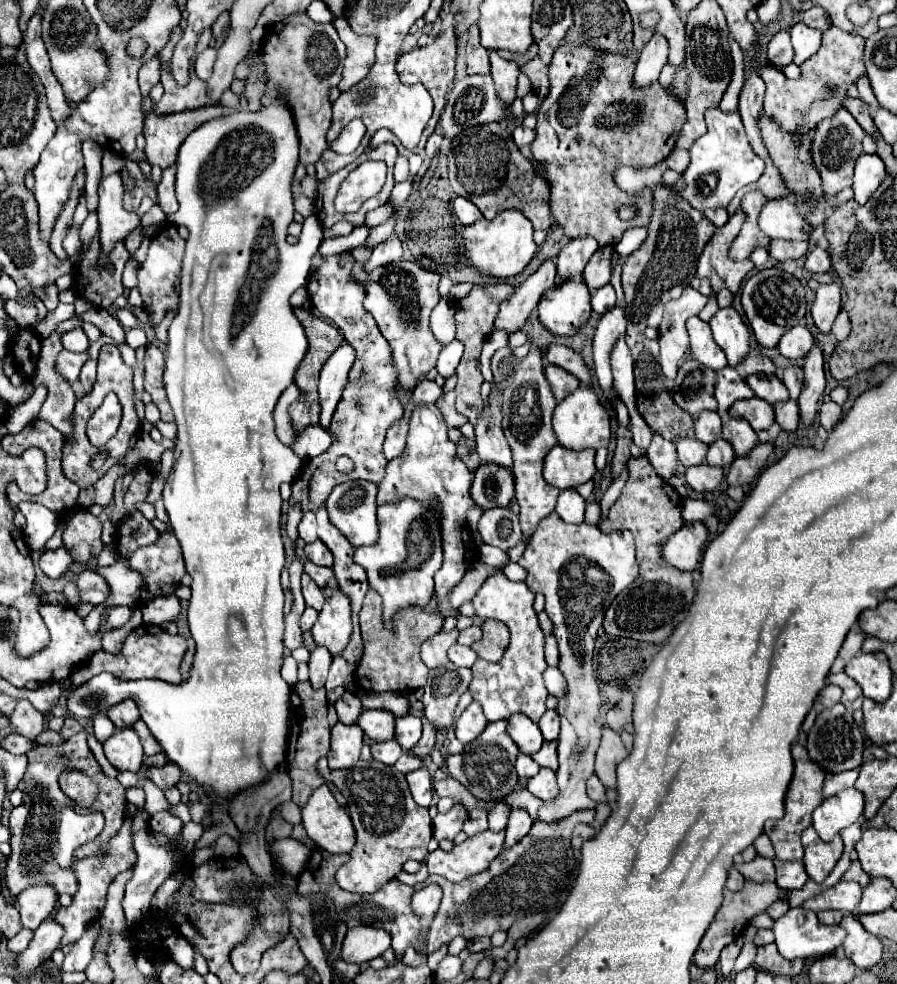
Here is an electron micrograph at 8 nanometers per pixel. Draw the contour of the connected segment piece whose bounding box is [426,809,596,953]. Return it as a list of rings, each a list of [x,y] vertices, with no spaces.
[[[584,809],[562,821],[536,821],[530,833],[514,847],[502,849],[486,871],[466,877],[460,883],[446,881],[444,877],[430,877],[442,887],[444,897],[426,937],[426,953],[436,951],[442,943],[450,943],[456,935],[464,935],[466,939],[490,937],[498,929],[508,931],[508,927],[524,915],[558,909],[568,897],[578,871],[570,845],[572,829],[576,823],[592,823],[594,817],[594,809]]]

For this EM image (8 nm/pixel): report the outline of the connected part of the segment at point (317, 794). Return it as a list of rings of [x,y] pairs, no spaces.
[[[320,785],[308,799],[302,809],[302,825],[314,843],[328,853],[350,853],[354,847],[352,821],[334,799],[328,785]]]

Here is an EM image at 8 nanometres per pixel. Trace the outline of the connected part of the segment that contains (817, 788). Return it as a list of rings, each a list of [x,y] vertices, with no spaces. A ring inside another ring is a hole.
[[[802,745],[792,747],[792,757],[794,757],[794,777],[792,777],[792,783],[788,787],[786,801],[784,801],[786,815],[782,819],[778,819],[778,821],[766,821],[766,825],[764,825],[764,833],[772,839],[776,857],[782,859],[782,861],[802,859],[804,849],[802,849],[802,843],[800,843],[800,833],[806,827],[812,825],[812,811],[824,801],[824,797],[822,797],[824,771],[814,761],[808,759],[808,753],[806,753],[806,749]]]

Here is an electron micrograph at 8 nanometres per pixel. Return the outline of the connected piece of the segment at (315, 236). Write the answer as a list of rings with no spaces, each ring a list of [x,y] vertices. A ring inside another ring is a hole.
[[[274,101],[274,105],[262,107],[256,113],[238,111],[238,113],[226,115],[222,119],[212,119],[212,121],[200,125],[194,133],[190,133],[180,147],[178,163],[176,163],[178,165],[176,177],[178,177],[180,209],[176,213],[172,213],[172,221],[178,225],[186,225],[190,231],[190,237],[186,241],[186,253],[184,253],[184,261],[182,261],[180,307],[178,307],[176,317],[168,329],[168,357],[166,357],[166,369],[164,369],[164,387],[166,387],[166,395],[172,405],[172,411],[174,411],[174,423],[178,425],[178,439],[176,439],[176,447],[174,447],[172,473],[164,485],[162,495],[164,495],[164,507],[170,515],[172,531],[178,537],[182,553],[184,553],[186,571],[192,577],[188,625],[190,625],[192,639],[196,641],[196,655],[194,655],[194,663],[192,663],[188,679],[182,683],[176,683],[176,685],[158,681],[158,679],[122,681],[110,673],[100,673],[96,677],[92,677],[88,683],[84,683],[78,689],[72,689],[68,693],[68,711],[76,719],[90,719],[96,713],[106,711],[110,705],[114,705],[118,701],[134,699],[144,723],[148,725],[148,729],[152,731],[156,741],[162,745],[166,759],[176,763],[182,769],[182,773],[190,777],[192,783],[196,783],[198,787],[204,787],[212,797],[212,801],[210,801],[212,805],[224,805],[224,807],[226,807],[226,801],[230,801],[230,797],[234,797],[234,793],[238,793],[238,789],[250,789],[250,785],[256,785],[258,781],[266,781],[266,777],[270,777],[276,771],[276,767],[286,759],[286,749],[288,749],[286,745],[288,745],[288,733],[290,733],[290,727],[288,727],[290,685],[280,675],[282,657],[284,657],[282,655],[282,651],[284,651],[284,643],[282,643],[284,593],[282,593],[282,585],[280,585],[280,571],[282,571],[286,559],[284,559],[284,545],[282,545],[282,535],[280,535],[282,499],[280,499],[278,487],[280,487],[280,483],[284,483],[284,481],[292,483],[298,477],[298,473],[302,469],[302,459],[298,455],[294,455],[294,451],[290,447],[286,447],[284,443],[280,443],[280,439],[276,437],[272,413],[274,413],[274,405],[276,405],[278,397],[282,395],[282,391],[294,381],[296,367],[308,349],[304,329],[302,329],[300,321],[296,319],[288,299],[296,289],[306,285],[308,275],[310,275],[310,259],[318,251],[318,245],[324,239],[322,227],[316,221],[316,217],[312,215],[304,221],[304,229],[302,229],[298,245],[290,245],[286,241],[288,225],[292,223],[292,215],[294,215],[290,187],[292,187],[294,171],[298,167],[298,149],[300,149],[298,129],[294,129],[294,119],[290,117],[290,109],[286,109],[286,105],[282,105],[282,101]]]

